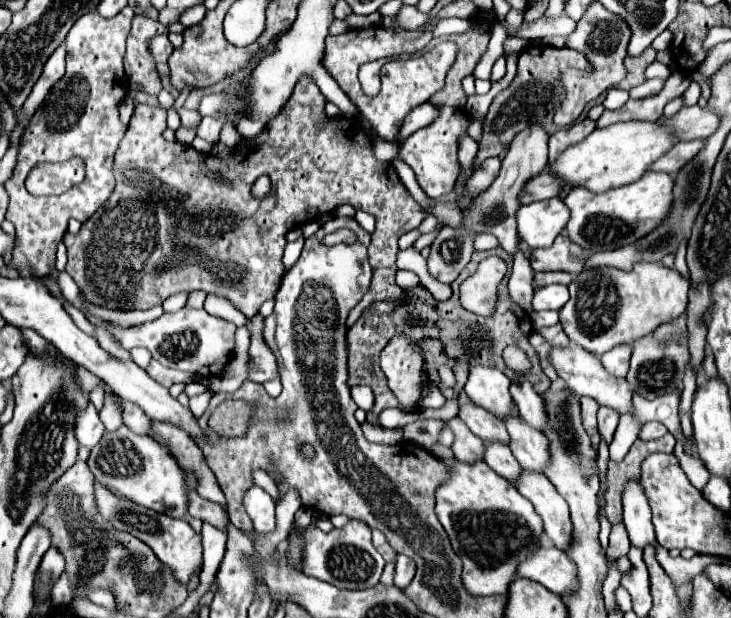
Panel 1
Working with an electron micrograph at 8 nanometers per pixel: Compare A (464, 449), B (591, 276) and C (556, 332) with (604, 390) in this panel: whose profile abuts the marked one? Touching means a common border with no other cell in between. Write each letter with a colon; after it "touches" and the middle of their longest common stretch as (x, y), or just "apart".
A: apart
B: touches (585, 349)
C: touches (561, 347)

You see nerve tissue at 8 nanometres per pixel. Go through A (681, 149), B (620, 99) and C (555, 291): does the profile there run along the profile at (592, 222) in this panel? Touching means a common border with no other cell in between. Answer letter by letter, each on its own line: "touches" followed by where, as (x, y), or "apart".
A: touches (663, 171)
B: apart
C: apart

